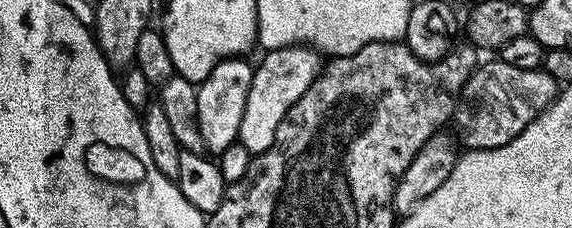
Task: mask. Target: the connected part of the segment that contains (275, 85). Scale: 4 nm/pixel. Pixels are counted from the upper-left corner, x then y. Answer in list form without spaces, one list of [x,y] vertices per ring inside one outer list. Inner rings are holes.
[[[302,45],[270,49],[263,56],[260,62],[255,62],[252,70],[252,82],[246,95],[246,111],[242,111],[238,134],[239,143],[252,155],[266,151],[272,146],[282,119],[286,119],[290,107],[294,107],[294,103],[298,103],[298,99],[306,95],[310,83],[314,83],[322,68],[321,54]]]

